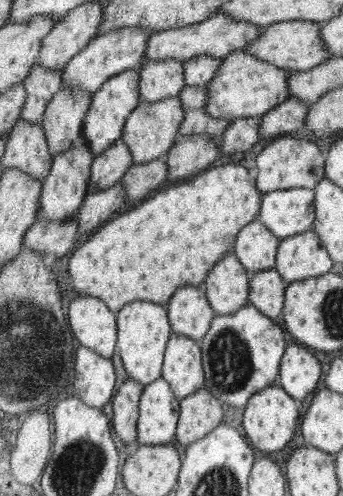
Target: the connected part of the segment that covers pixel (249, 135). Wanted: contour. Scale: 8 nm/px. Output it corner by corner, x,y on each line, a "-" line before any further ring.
242,117
231,120
227,130
220,137
220,146
224,154
250,151
261,138
260,125
261,117

